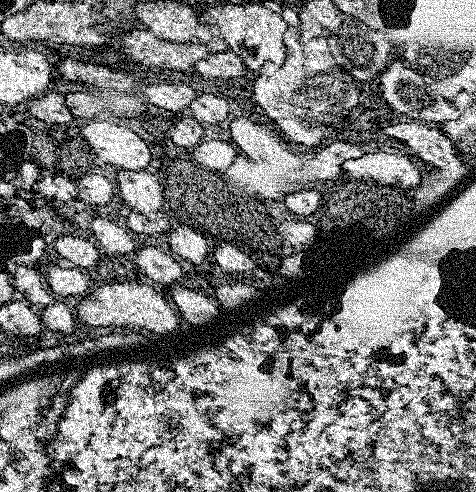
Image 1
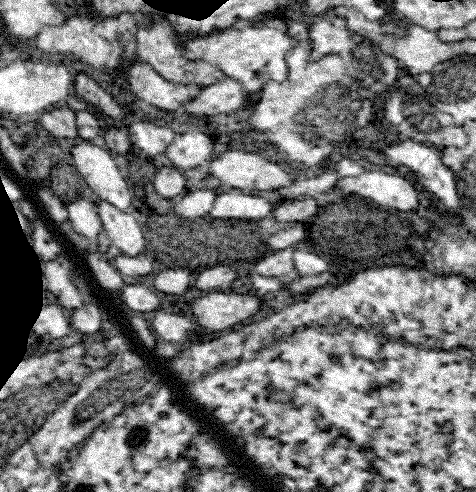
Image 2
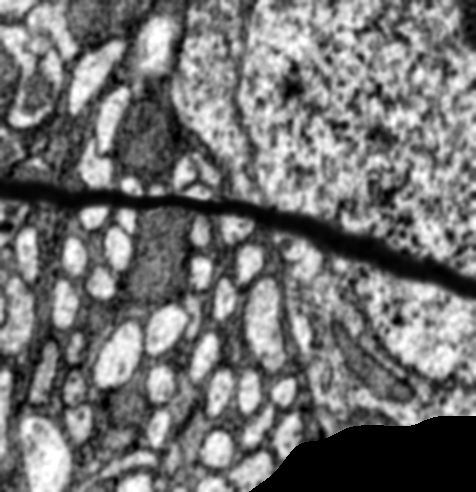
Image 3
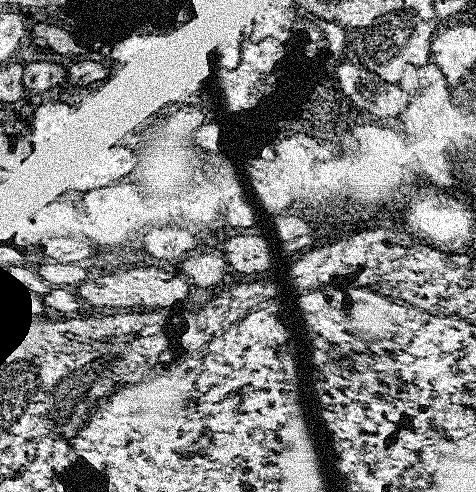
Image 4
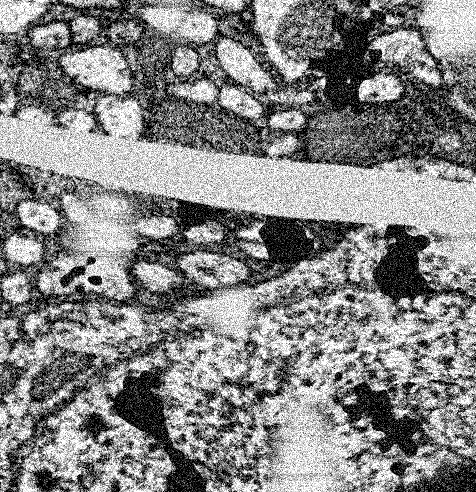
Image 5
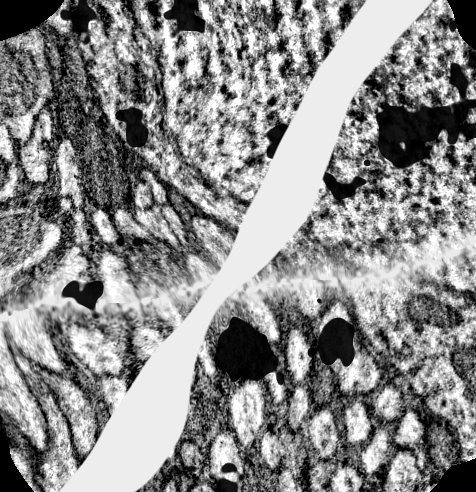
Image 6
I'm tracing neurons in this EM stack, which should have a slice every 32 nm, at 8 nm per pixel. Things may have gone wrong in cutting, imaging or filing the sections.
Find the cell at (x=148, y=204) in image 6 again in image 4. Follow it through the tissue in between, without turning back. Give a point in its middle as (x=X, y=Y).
(x=288, y=229)

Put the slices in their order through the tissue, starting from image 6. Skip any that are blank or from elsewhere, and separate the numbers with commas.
6, 5, 2, 1, 3, 4

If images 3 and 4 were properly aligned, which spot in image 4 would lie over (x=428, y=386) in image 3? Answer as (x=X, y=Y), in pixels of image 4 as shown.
(x=67, y=434)

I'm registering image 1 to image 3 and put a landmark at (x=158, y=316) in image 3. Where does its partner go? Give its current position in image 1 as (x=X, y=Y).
(x=153, y=187)

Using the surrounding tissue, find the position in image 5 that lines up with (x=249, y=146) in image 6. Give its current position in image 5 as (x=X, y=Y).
(x=266, y=358)

